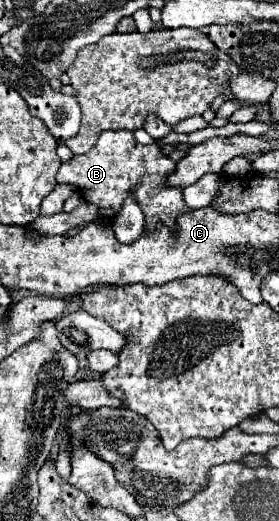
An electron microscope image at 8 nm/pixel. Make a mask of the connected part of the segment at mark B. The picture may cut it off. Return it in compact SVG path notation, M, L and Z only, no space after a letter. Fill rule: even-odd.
M102 132L98 136L96 146L80 156L72 156L68 162L62 162L58 170L58 184L72 184L78 188L86 202L92 202L100 208L100 216L110 220L122 208L122 202L130 188L136 186L134 198L138 200L144 216L146 228L152 230L158 222L168 224L172 228L178 214L188 212L190 208L184 204L182 188L164 188L164 180L168 172L174 170L174 162L160 152L156 144L142 146L134 140L132 132Z

